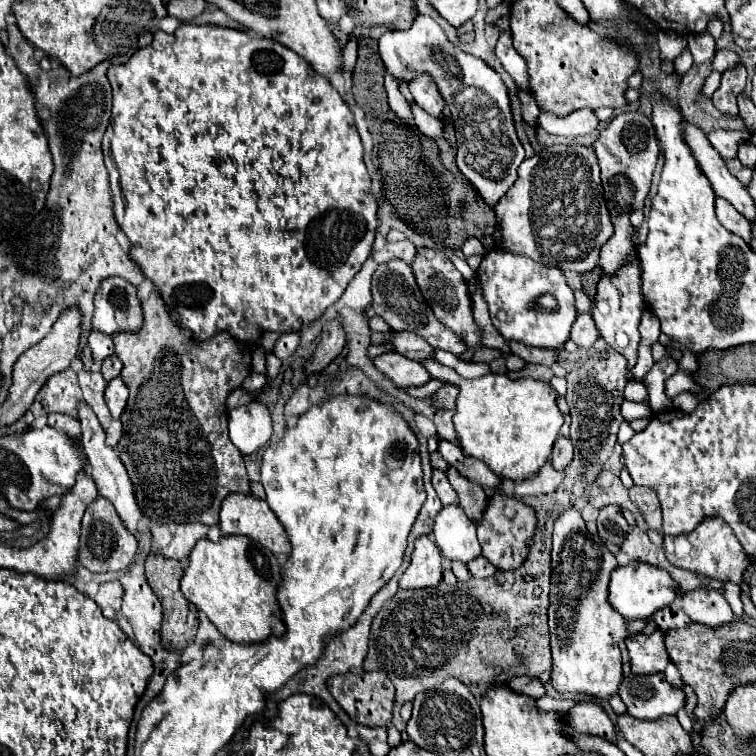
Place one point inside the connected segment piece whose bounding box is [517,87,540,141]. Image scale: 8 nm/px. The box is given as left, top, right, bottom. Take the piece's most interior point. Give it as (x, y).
(530, 111)

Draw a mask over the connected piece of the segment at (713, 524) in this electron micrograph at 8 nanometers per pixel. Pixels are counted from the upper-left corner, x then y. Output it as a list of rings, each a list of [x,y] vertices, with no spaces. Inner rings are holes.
[[[721,518],[703,520],[691,534],[676,537],[665,535],[663,542],[665,542],[665,550],[667,550],[665,552],[667,560],[671,564],[675,564],[677,568],[691,570],[699,576],[709,576],[709,578],[717,578],[717,580],[723,580],[723,582],[733,582],[737,586],[745,584],[743,572],[749,566],[749,558],[747,558],[745,550],[741,548],[741,544],[737,542],[737,538],[735,538],[733,530],[729,528],[729,524],[723,522]],[[675,552],[689,552],[689,554],[679,558]]]

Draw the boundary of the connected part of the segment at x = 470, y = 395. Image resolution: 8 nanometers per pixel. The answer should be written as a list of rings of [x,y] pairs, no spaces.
[[[487,374],[477,380],[465,380],[459,386],[459,398],[455,408],[455,432],[459,438],[459,446],[467,458],[481,460],[489,466],[489,470],[501,480],[509,478],[513,482],[523,482],[529,476],[537,474],[541,466],[549,460],[553,442],[557,440],[559,428],[563,424],[563,416],[555,404],[557,392],[549,386],[549,382],[539,382],[533,378],[511,380],[505,374]]]

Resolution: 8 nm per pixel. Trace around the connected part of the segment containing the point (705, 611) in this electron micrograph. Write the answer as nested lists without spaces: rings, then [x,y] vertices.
[[[707,588],[685,592],[681,596],[681,608],[693,622],[707,626],[721,626],[735,620],[725,596]]]

